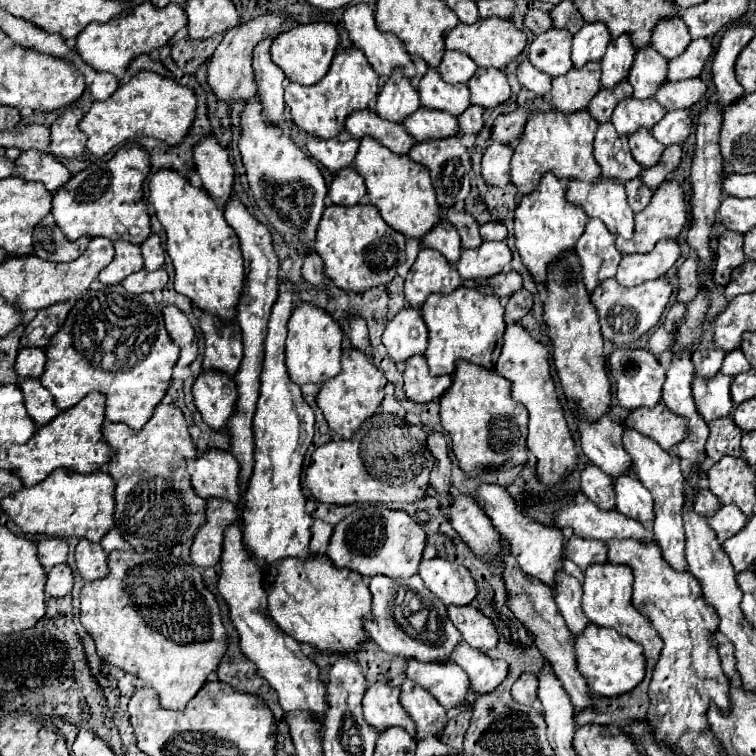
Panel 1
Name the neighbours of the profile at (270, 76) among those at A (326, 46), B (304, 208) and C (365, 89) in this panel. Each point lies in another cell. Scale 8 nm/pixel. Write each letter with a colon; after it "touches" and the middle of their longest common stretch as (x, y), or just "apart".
A: touches (274, 61)
B: touches (265, 116)
C: touches (284, 101)

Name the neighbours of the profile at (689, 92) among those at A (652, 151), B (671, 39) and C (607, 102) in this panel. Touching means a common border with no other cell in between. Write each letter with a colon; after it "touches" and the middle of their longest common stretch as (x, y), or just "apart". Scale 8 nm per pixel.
A: apart
B: apart
C: apart

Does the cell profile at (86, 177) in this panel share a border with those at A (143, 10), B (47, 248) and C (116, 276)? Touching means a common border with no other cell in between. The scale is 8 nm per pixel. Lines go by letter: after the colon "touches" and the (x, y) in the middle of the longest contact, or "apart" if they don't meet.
A: apart
B: touches (63, 230)
C: touches (127, 241)

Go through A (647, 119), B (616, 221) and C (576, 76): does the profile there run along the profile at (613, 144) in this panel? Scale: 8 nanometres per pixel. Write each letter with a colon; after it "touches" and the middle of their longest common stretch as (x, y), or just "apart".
A: touches (617, 131)
B: touches (612, 179)
C: apart

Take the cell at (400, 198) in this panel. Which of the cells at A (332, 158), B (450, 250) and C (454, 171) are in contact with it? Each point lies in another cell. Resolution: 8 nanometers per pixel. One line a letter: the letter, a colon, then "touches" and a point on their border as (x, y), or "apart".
A: touches (355, 154)
B: touches (431, 229)
C: touches (430, 179)

